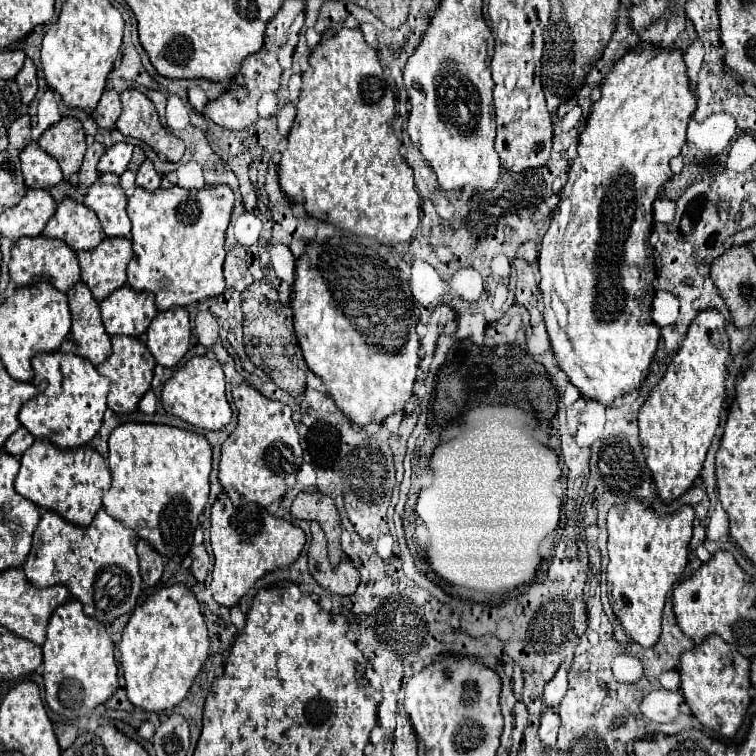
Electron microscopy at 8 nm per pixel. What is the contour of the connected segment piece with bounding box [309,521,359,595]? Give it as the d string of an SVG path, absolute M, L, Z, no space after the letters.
M313 521L311 523L311 547L309 547L309 573L313 579L337 595L353 595L359 587L359 571L351 563L339 563L333 567L327 559L327 543L323 529Z

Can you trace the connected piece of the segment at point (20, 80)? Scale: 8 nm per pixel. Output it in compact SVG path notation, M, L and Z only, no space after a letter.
M27 57L23 69L21 69L21 71L17 73L17 77L15 77L15 81L17 81L17 85L19 85L19 91L21 91L21 99L23 99L25 105L29 105L29 103L33 101L35 93L37 93L37 77L35 77L35 75L37 75L35 65L33 65L33 61Z

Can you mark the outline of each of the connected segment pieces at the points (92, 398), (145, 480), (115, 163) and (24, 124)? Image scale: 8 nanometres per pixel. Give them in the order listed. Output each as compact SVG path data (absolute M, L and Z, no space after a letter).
M37 353L31 363L35 371L33 385L39 389L39 393L21 407L21 425L29 429L37 439L49 439L61 449L73 449L89 443L99 431L103 413L107 409L105 401L111 389L109 379L99 375L89 359L73 353Z
M157 423L117 425L109 435L107 463L113 485L103 495L103 509L135 529L161 555L183 557L191 549L199 513L209 499L211 459L213 449L199 433Z
M115 143L115 145L111 145L105 151L105 155L101 157L101 161L99 161L99 173L123 175L123 171L129 165L131 153L133 153L133 145L129 145L129 143Z
M21 115L17 117L11 127L9 127L9 143L15 149L23 149L27 147L27 143L31 141L31 123L29 123L29 115Z

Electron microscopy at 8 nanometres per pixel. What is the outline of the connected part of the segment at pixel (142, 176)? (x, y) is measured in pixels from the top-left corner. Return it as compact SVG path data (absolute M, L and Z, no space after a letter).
M145 159L137 169L137 185L147 191L155 191L161 185L161 175L155 171L151 159Z

